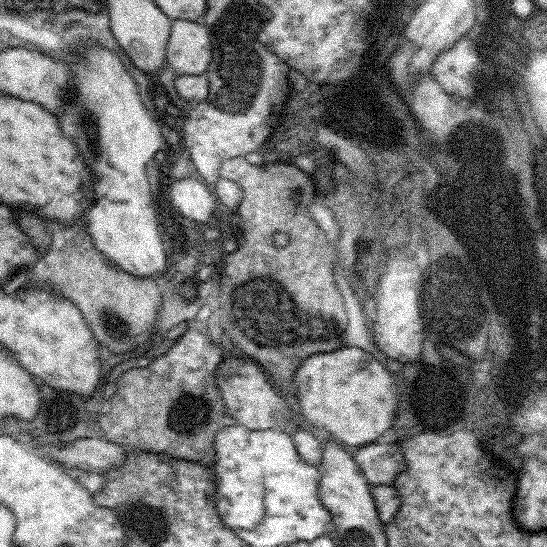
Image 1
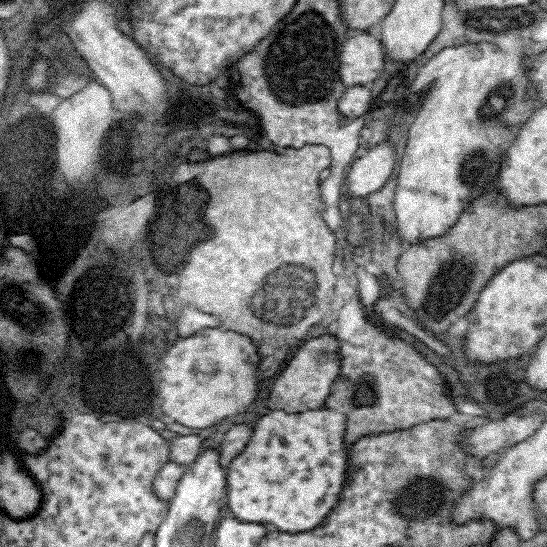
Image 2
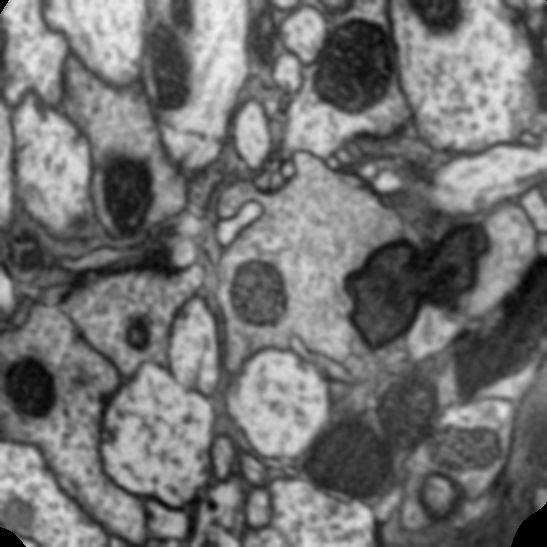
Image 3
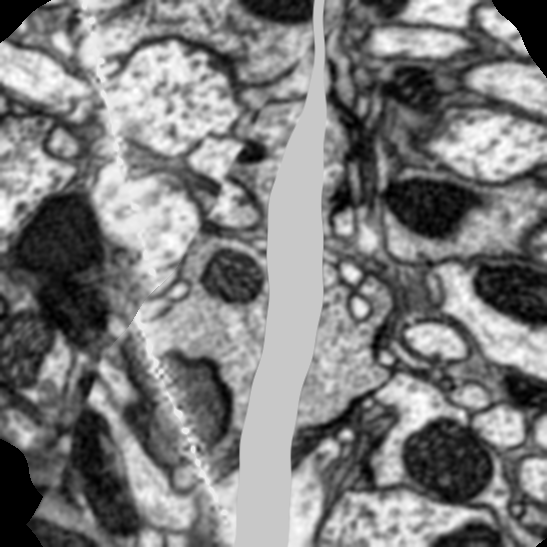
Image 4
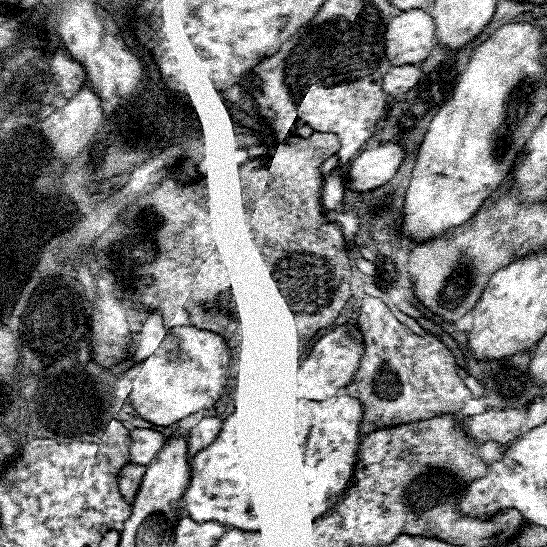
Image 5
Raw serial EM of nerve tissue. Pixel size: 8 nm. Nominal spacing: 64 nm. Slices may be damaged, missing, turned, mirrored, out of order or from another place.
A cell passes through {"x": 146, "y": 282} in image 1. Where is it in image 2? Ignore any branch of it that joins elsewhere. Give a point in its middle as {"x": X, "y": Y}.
{"x": 440, "y": 277}

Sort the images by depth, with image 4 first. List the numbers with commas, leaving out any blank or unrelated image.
4, 3, 2, 5, 1

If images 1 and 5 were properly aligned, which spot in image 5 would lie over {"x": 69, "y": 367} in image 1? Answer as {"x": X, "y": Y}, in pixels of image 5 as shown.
{"x": 491, "y": 341}

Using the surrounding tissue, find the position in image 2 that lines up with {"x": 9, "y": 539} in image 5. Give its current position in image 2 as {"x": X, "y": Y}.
{"x": 50, "y": 517}

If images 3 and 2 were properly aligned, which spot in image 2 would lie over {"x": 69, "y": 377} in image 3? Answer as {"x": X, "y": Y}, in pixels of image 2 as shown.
{"x": 401, "y": 465}

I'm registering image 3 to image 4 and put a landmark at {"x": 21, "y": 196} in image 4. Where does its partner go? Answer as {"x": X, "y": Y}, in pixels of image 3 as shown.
{"x": 322, "y": 515}

